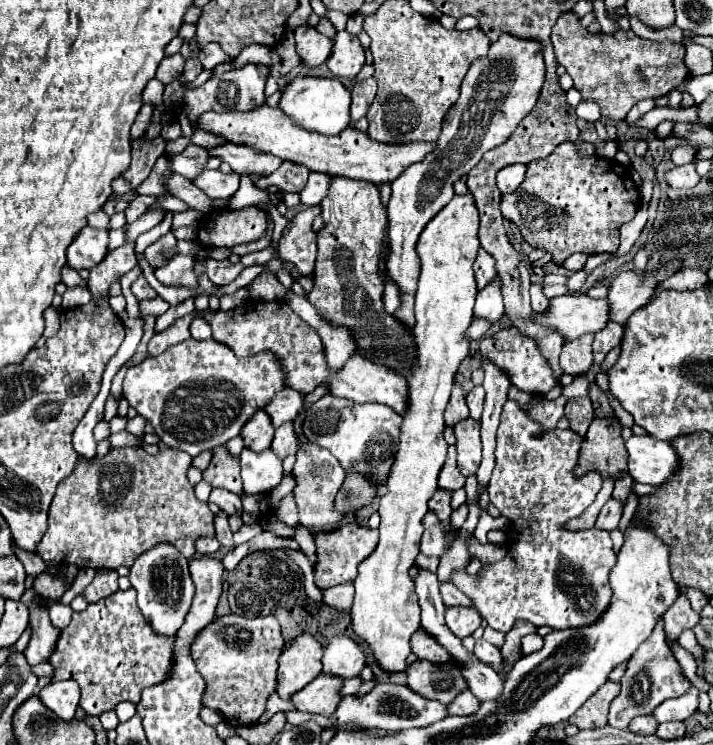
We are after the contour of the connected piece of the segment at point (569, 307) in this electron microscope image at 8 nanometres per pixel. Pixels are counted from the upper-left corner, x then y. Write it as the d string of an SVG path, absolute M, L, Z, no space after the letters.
M565 294L551 300L551 308L547 314L537 314L535 320L539 324L549 324L561 332L561 336L575 340L587 332L599 332L609 322L609 302L607 300L595 300L587 294Z

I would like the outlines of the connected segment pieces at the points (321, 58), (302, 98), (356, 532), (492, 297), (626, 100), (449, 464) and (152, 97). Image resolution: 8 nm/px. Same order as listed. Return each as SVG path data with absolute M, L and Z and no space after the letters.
M301 26L295 30L295 50L305 66L313 68L323 64L329 58L331 48L333 42L327 36L319 34L315 28Z
M297 76L289 80L287 90L281 96L279 104L287 116L291 116L303 128L323 134L339 134L351 124L351 92L341 84L337 78L311 78L311 76Z
M353 524L329 534L317 534L315 538L317 564L314 568L314 582L320 590L326 590L343 582L353 582L357 578L357 566L377 548L379 532Z
M495 278L485 290L477 294L475 302L475 314L479 318L485 318L487 322L499 320L503 316L503 300L501 300L501 290L499 290L499 280Z
M563 12L557 20L551 32L551 42L557 62L565 66L583 98L597 102L601 106L601 116L617 122L625 120L639 100L665 96L689 76L683 60L685 46L681 42L651 42L639 38L633 30L589 34L579 26L579 18L573 12Z
M449 446L445 466L441 468L441 474L439 474L439 488L453 492L463 488L463 484L465 484L465 476L457 470L457 464L455 464L455 446Z
M155 78L149 80L149 84L143 90L143 102L153 104L153 106L163 104L163 90L165 90L165 86L159 80L155 80Z

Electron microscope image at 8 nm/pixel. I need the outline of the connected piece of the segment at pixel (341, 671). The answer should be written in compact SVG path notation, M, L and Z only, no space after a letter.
M341 634L329 642L321 662L323 662L323 674L349 680L359 676L359 672L363 670L365 654L355 640Z

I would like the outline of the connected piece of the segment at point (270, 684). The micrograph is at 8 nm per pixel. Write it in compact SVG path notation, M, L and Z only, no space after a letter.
M229 614L215 618L211 624L207 624L207 628L203 628L197 634L197 640L191 644L191 656L197 664L197 672L205 680L205 692L201 704L219 712L223 720L233 728L255 724L265 710L265 702L269 694L277 688L277 658L281 650L283 650L281 628L273 616L247 618L247 616Z

